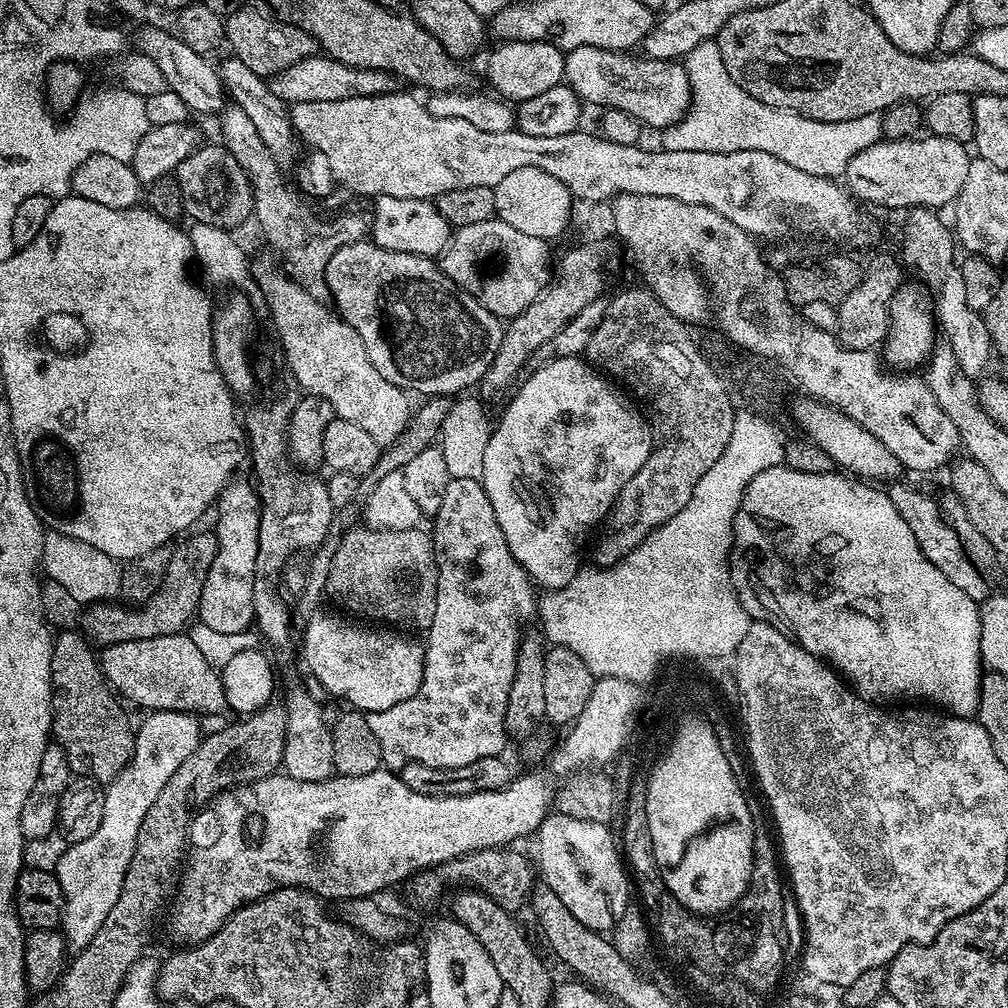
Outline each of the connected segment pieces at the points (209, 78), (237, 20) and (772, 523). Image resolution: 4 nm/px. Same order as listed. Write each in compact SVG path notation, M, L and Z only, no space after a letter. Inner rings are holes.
M160 28L142 29L138 48L150 58L154 58L158 70L162 70L166 78L168 91L181 98L193 113L215 112L216 114L225 107L226 91L223 81L214 64L212 68L211 59L207 55L195 53L171 31L163 32Z
M244 4L227 14L224 20L224 35L227 47L232 47L231 55L237 60L246 62L254 74L271 78L282 70L302 62L307 56L317 55L318 45L316 39L306 30L287 24L269 14L263 7L255 8L252 4Z
M789 466L766 468L753 477L748 488L745 489L732 523L732 531L730 575L733 581L756 580L757 602L768 612L780 612L781 618L788 620L787 627L796 628L796 632L794 631L796 643L810 654L819 656L833 669L843 673L850 681L851 687L865 700L869 702L884 702L880 700L928 702L924 700L933 700L934 703L941 704L941 706L936 706L947 710L951 715L965 718L976 716L976 708L980 705L980 677L982 675L980 610L977 601L962 594L962 590L958 590L958 586L954 586L950 578L946 578L946 574L938 570L938 566L934 566L925 558L914 534L910 534L910 526L902 522L902 514L894 510L894 502L890 502L888 493L883 487L873 486L863 479L853 478L840 470L830 473L803 473L802 470L792 469Z

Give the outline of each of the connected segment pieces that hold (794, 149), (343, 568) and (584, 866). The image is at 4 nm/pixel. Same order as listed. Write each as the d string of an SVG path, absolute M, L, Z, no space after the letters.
M715 39L702 41L683 57L684 72L688 75L688 84L692 88L692 102L687 112L675 122L663 129L663 147L670 152L678 150L694 150L695 152L746 152L758 150L772 154L774 158L782 158L790 162L798 170L806 170L806 174L840 178L845 175L847 166L856 154L874 146L884 136L884 122L877 114L866 114L862 118L850 118L846 122L818 122L798 112L783 108L772 108L768 104L758 103L734 78L730 78L730 70L726 70L726 62L722 62L722 54L718 50Z
M419 527L403 528L352 528L341 535L340 545L334 554L330 566L327 591L336 595L346 607L360 616L372 616L384 626L401 624L404 628L426 630L434 618L436 605L436 559L432 549L432 537L427 531L420 532Z
M556 810L544 817L538 829L538 837L540 836L540 868L538 864L538 872L542 877L543 883L549 884L554 890L554 894L558 894L558 898L562 898L562 902L566 902L566 908L570 910L570 914L574 914L574 918L578 918L578 922L582 922L586 927L592 929L593 932L601 934L607 933L617 927L617 920L623 912L629 908L630 899L628 899L628 888L630 892L630 876L626 871L625 861L622 859L621 849L618 847L618 840L609 828L608 824L599 824L598 822L590 822L582 818L568 816L566 813Z

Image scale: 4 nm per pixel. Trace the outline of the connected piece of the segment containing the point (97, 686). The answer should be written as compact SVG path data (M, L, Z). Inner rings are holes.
M60 630L55 633L52 641L52 683L55 688L51 735L55 743L62 746L77 777L98 780L104 786L111 784L132 756L136 740L134 724L124 713L125 705L105 683L93 645L79 631Z

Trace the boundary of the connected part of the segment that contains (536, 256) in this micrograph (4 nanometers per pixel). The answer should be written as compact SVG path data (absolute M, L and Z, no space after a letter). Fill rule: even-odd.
M498 218L484 221L481 224L466 225L462 228L465 240L461 242L461 252L456 260L452 260L446 267L446 274L451 280L468 290L476 290L480 284L480 267L492 256L492 248L500 248L496 256L496 269L492 276L484 280L484 285L478 291L479 299L495 316L511 318L522 314L526 306L537 300L540 293L550 283L550 269L554 264L554 256L548 253L549 241L534 238L530 234L522 234L522 230L514 230L514 226L506 226Z

